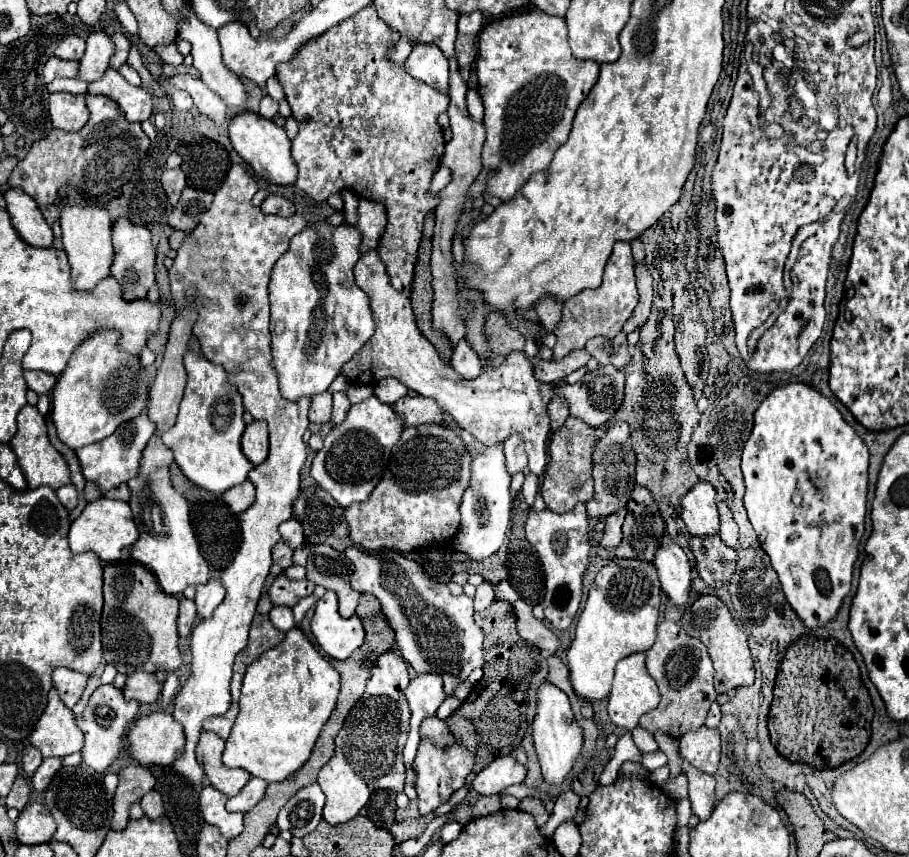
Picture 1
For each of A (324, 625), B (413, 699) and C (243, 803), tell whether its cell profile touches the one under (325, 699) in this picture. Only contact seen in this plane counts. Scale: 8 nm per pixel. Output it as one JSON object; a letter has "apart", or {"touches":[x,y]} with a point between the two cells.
{"A":{"touches":[324,654]},"B":"apart","C":{"touches":[260,778]}}

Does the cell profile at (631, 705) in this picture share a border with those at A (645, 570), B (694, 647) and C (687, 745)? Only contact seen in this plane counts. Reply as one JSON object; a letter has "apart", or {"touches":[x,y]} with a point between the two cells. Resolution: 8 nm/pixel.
{"A":{"touches":[618,664]},"B":{"touches":[657,687]},"C":"apart"}

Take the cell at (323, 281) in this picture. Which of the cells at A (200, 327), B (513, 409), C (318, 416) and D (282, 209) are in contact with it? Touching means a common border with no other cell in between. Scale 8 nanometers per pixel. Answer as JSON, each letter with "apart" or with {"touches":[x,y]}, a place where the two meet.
{"A":{"touches":[269,322]},"B":{"touches":[371,312]},"C":{"touches":[319,394]},"D":"apart"}

